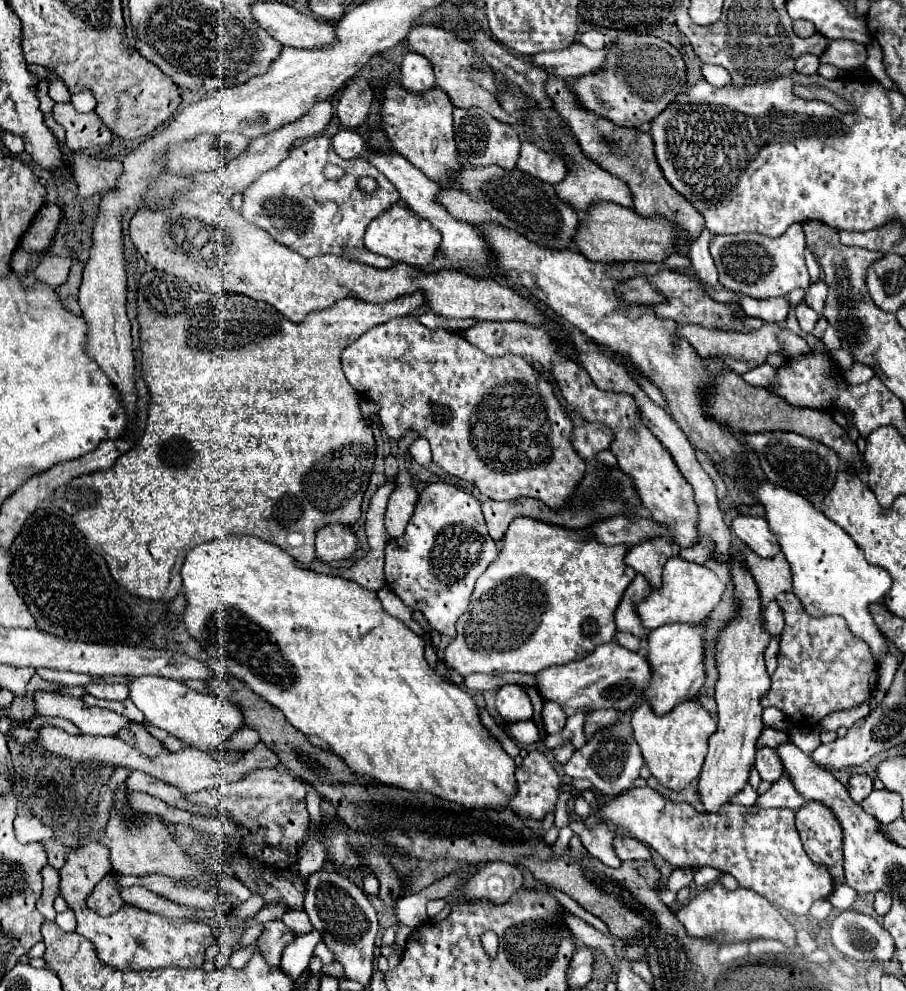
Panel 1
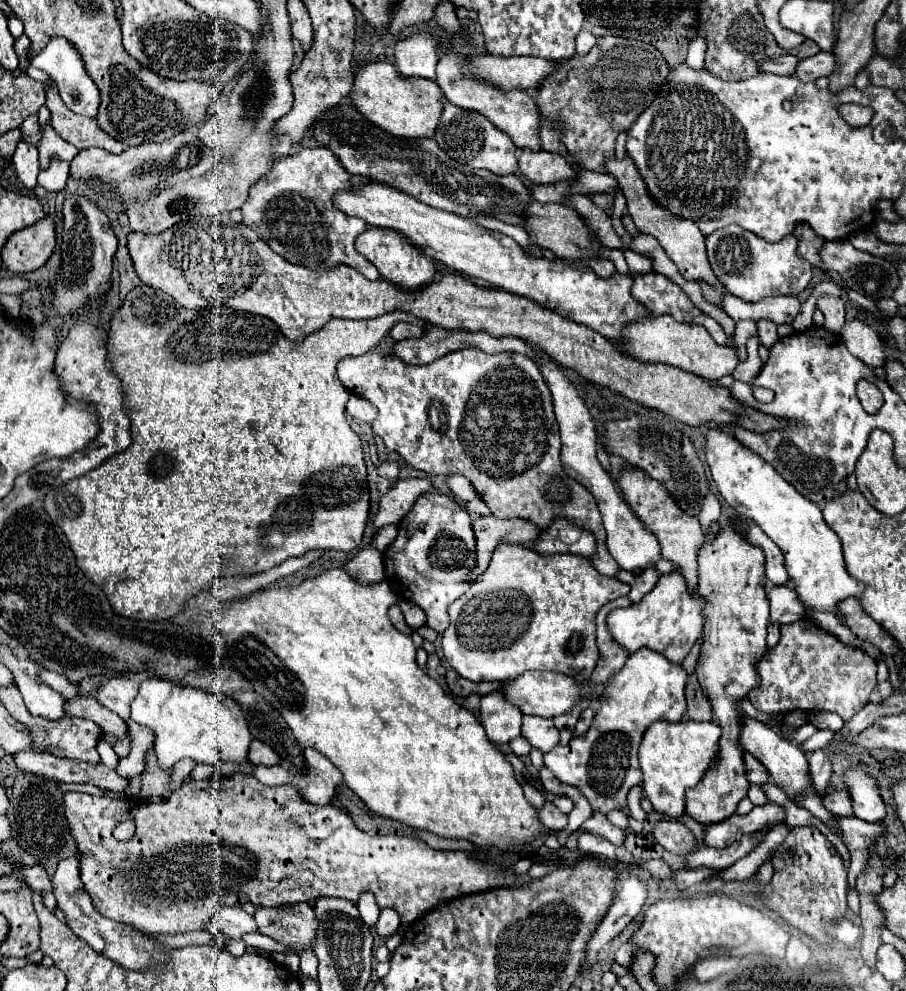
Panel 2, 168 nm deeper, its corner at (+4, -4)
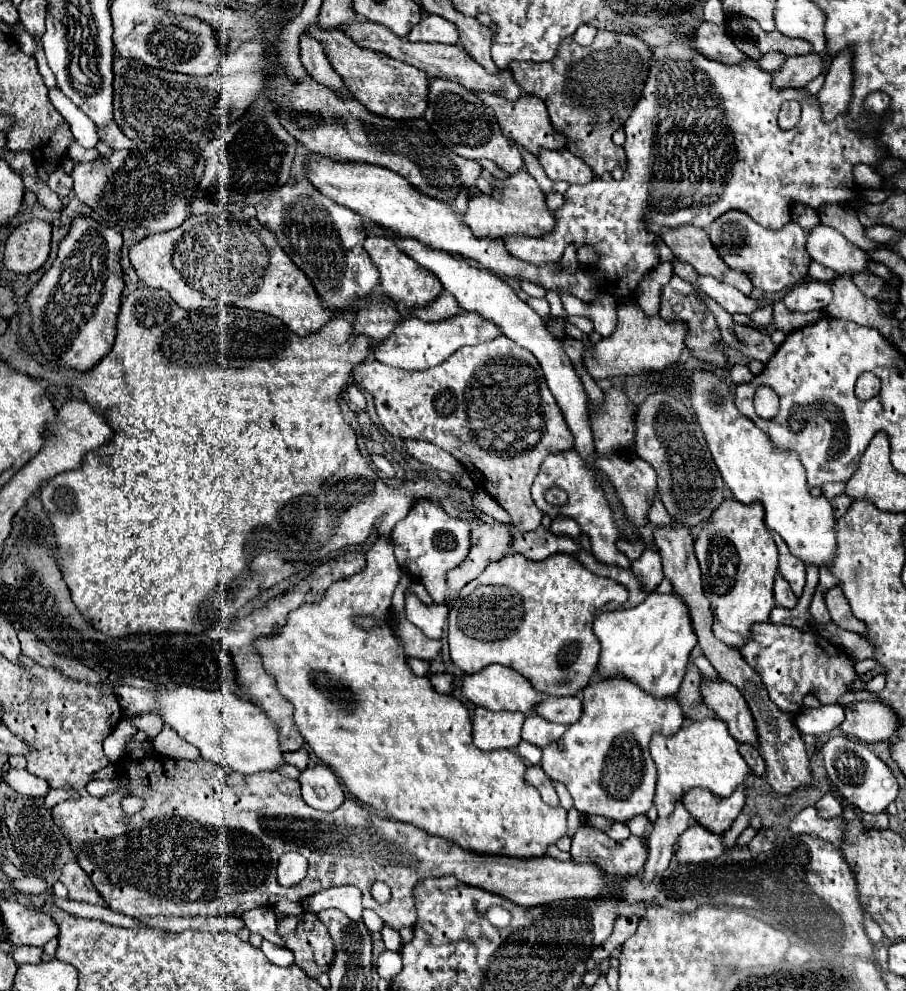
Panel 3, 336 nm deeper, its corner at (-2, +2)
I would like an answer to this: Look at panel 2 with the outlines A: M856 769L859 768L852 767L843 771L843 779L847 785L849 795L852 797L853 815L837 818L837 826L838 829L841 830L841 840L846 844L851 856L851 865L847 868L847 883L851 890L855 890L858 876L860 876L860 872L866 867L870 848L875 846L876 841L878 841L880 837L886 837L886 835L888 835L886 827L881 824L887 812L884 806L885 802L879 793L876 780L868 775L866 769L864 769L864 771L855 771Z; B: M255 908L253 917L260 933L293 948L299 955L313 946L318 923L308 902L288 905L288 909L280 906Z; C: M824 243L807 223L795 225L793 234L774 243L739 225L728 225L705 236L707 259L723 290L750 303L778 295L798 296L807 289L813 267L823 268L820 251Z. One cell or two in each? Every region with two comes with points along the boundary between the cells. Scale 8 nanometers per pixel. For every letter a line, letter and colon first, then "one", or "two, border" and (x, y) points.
A: two, border (853, 815), (867, 822), (880, 823)
B: one
C: two, border (792, 234), (797, 241), (797, 253), (813, 266)

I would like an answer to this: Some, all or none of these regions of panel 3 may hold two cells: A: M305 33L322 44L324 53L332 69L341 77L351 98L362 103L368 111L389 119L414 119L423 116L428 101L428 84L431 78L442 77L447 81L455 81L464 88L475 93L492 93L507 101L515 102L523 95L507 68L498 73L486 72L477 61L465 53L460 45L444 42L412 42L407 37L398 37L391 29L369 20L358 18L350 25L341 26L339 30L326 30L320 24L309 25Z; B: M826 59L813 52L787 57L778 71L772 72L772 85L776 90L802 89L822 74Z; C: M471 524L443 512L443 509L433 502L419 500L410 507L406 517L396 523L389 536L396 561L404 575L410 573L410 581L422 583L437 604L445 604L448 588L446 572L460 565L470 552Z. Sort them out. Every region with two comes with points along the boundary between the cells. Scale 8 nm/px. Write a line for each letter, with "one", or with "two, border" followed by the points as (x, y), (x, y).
A: two, border (339, 29), (361, 47), (384, 52), (393, 58), (411, 64), (425, 72), (430, 78)
B: one
C: one

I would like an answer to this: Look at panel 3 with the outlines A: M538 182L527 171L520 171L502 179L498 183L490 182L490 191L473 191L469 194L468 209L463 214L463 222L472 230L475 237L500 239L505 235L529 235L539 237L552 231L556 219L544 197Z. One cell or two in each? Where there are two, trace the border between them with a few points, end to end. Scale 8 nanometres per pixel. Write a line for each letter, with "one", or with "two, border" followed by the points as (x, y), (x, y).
A: one

